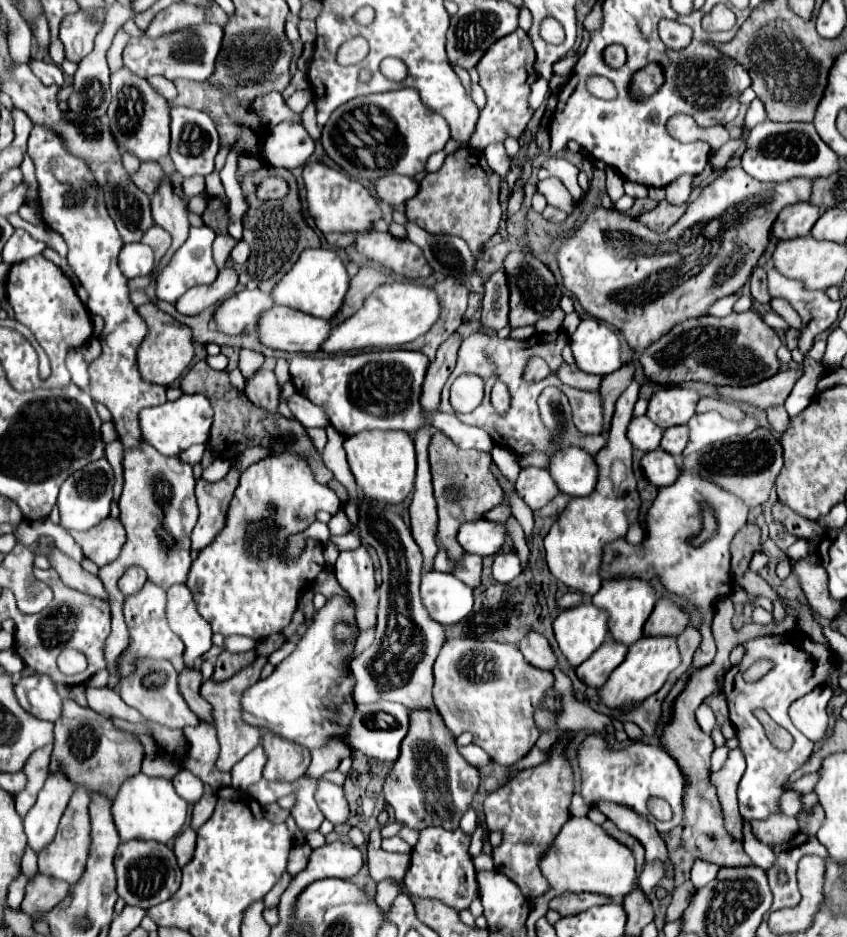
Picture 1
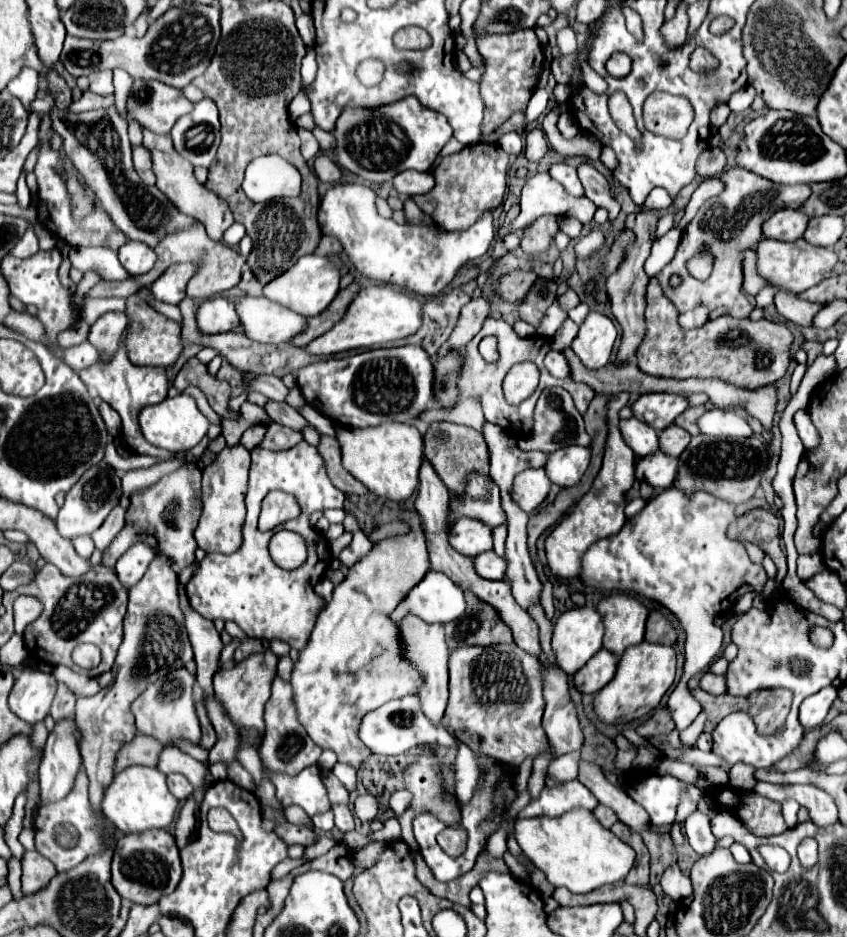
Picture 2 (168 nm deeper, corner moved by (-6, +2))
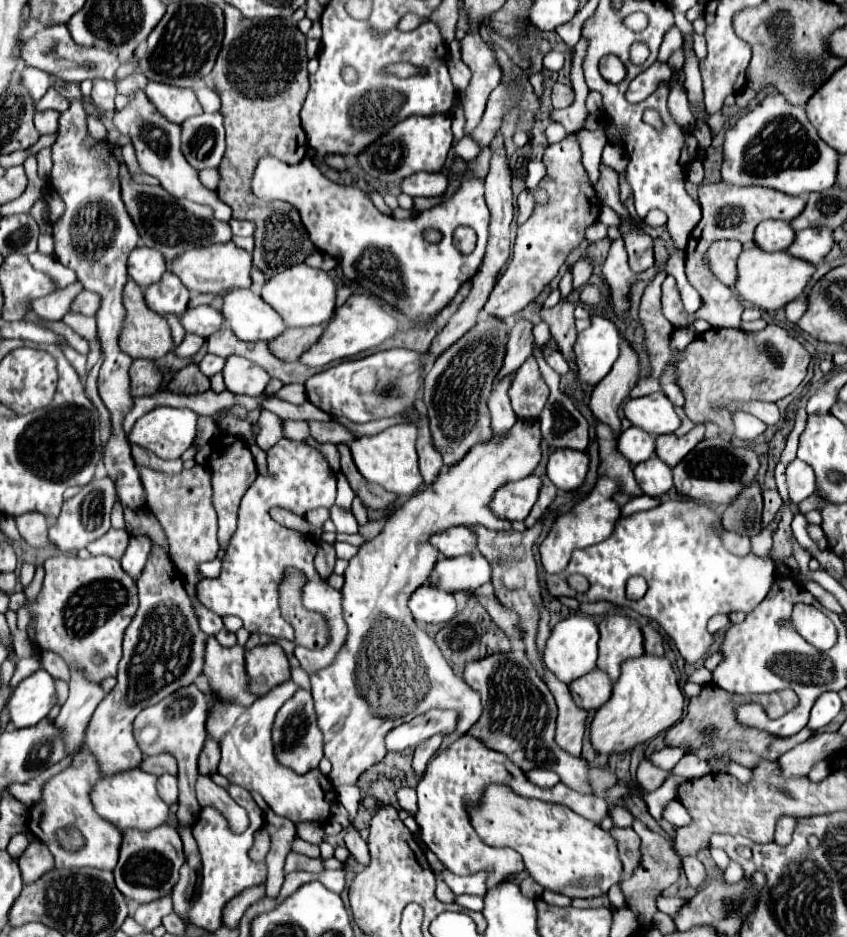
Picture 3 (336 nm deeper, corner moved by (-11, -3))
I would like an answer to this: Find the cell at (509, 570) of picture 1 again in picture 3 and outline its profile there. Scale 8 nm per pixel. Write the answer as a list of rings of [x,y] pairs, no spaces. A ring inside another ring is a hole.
[[[479,552],[459,558],[439,558],[427,580],[429,586],[447,590],[449,594],[473,592],[485,582],[491,582],[491,566]]]

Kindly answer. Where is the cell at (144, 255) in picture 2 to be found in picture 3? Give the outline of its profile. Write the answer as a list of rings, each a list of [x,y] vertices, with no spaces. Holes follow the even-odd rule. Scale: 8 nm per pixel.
[[[139,246],[131,252],[131,256],[129,256],[129,276],[141,288],[147,288],[147,286],[159,282],[163,272],[165,272],[165,258],[157,250]]]

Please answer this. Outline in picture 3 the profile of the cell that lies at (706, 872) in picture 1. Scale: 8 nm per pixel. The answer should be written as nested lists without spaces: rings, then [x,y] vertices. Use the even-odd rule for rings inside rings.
[[[671,800],[671,802],[667,804],[663,816],[665,816],[665,820],[667,820],[669,824],[673,824],[673,826],[687,826],[687,824],[691,824],[691,816],[687,814],[687,810],[685,810],[677,800]]]

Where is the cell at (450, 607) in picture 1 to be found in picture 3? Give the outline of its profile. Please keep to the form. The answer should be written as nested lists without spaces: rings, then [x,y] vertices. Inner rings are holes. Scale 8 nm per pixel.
[[[431,586],[417,588],[409,598],[409,610],[413,618],[425,624],[449,622],[455,616],[455,608],[457,608],[457,602],[451,594]]]

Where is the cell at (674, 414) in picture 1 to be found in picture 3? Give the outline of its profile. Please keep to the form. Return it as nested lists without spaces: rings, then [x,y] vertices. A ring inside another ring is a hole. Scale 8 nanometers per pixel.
[[[653,392],[651,396],[643,398],[631,398],[623,406],[625,418],[645,430],[651,436],[661,436],[661,434],[671,434],[679,428],[681,420],[673,410],[673,404],[663,392]]]

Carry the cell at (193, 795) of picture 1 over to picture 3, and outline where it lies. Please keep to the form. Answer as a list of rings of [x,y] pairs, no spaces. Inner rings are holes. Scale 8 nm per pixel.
[[[171,774],[159,776],[159,780],[157,780],[157,790],[159,790],[159,796],[163,798],[163,802],[167,802],[169,806],[177,804],[179,788],[177,788],[177,778],[175,778],[175,776],[171,776]]]

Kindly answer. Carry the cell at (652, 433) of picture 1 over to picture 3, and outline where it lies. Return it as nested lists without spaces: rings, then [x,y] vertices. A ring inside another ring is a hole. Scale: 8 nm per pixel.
[[[631,426],[619,434],[617,448],[631,464],[639,464],[639,462],[649,460],[655,454],[655,438]]]

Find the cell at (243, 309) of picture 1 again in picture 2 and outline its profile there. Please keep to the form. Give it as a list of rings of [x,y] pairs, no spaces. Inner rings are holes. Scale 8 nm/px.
[[[224,297],[204,301],[196,311],[198,327],[204,333],[226,333],[228,329],[238,327],[240,323],[238,323],[238,313],[234,311],[234,303],[236,301]]]

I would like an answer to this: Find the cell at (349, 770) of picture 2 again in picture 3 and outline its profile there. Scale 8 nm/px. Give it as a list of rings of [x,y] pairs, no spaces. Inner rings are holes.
[[[339,786],[339,788],[337,788],[337,794],[339,794],[339,802],[347,808],[349,820],[351,820],[351,824],[353,824],[353,820],[355,820],[355,816],[357,816],[357,810],[359,810],[359,802],[361,802],[359,788],[357,788],[357,786]]]

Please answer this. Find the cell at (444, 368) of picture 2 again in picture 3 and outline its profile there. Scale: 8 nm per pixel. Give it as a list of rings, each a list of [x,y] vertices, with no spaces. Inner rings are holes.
[[[483,314],[477,324],[445,350],[425,376],[425,404],[431,420],[433,444],[441,452],[445,466],[461,460],[471,446],[491,438],[491,414],[487,408],[495,378],[503,368],[503,354],[507,352],[509,326],[503,318]]]

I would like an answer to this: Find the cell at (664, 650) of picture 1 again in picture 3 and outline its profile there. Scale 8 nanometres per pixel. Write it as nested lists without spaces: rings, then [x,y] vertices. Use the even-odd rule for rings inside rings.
[[[639,656],[623,662],[621,676],[613,684],[613,694],[605,702],[591,722],[591,744],[601,754],[633,750],[639,744],[649,742],[657,734],[669,730],[679,722],[683,714],[683,692],[679,678],[673,672],[669,660],[657,656]]]

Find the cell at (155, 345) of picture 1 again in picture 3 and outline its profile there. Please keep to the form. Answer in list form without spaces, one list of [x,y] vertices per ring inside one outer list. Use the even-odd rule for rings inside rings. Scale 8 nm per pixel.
[[[129,280],[123,288],[123,304],[125,304],[127,316],[123,322],[123,330],[119,334],[119,348],[125,354],[129,354],[131,358],[157,360],[157,358],[163,358],[167,352],[173,350],[173,338],[171,338],[171,328],[169,328],[167,320],[161,314],[147,308],[143,292],[133,280]]]

